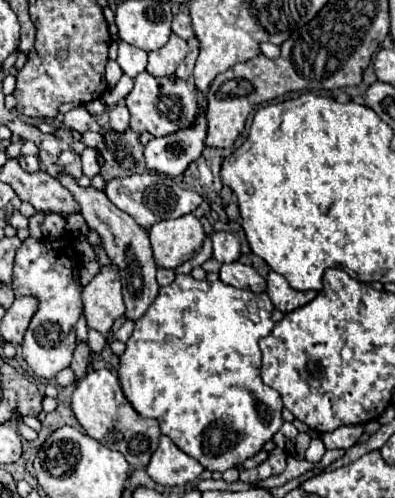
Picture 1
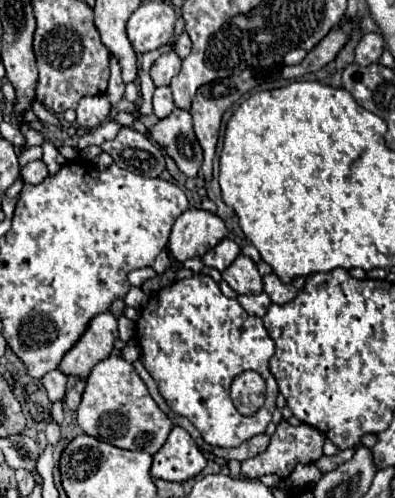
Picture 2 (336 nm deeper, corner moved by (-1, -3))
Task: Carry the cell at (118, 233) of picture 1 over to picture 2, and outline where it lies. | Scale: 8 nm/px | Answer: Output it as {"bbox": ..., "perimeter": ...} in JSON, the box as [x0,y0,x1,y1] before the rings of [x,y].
{"bbox":[21,161,47,183],"perimeter":[[[29,161],[23,169],[21,169],[21,179],[25,183],[41,183],[47,177],[47,165],[43,161]]]}

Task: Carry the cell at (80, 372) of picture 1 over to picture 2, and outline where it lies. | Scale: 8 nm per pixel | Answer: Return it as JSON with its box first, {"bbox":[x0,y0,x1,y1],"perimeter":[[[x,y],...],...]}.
{"bbox":[65,379,85,411],"perimeter":[[[77,379],[77,381],[73,383],[73,387],[71,387],[71,389],[67,391],[67,395],[65,395],[65,407],[67,407],[67,409],[75,411],[75,409],[79,407],[83,389],[85,389],[85,379]]]}

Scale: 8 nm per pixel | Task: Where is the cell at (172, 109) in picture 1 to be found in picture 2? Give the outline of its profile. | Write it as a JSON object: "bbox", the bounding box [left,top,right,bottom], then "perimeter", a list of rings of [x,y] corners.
{"bbox":[151,109,203,177],"perimeter":[[[175,109],[169,117],[161,119],[151,129],[151,137],[167,151],[169,157],[173,157],[183,175],[187,177],[199,175],[203,151],[193,133],[193,121],[189,111]]]}

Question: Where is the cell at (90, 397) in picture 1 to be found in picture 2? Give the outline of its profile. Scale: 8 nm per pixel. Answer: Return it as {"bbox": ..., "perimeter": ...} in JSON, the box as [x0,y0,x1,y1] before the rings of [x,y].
{"bbox":[77,355,173,455],"perimeter":[[[109,355],[93,367],[91,375],[87,377],[81,405],[77,409],[77,425],[99,441],[121,449],[145,451],[149,455],[155,455],[161,449],[173,427],[171,419],[149,395],[147,385],[135,371],[135,367],[121,355]]]}

